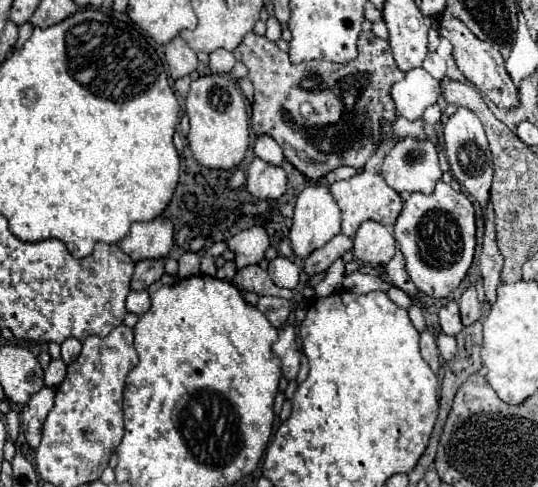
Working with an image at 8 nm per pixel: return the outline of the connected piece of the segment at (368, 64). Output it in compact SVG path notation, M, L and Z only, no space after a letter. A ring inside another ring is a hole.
M362 32L358 40L358 58L346 64L336 64L330 60L312 60L292 64L290 56L282 52L276 42L270 42L266 36L246 34L240 46L234 50L236 60L242 60L248 68L248 78L254 84L254 104L252 104L252 130L256 136L272 136L278 146L284 150L286 160L306 178L318 182L328 172L340 166L364 168L368 158L376 154L380 148L380 120L394 122L396 108L390 98L390 88L398 80L402 80L404 72L400 72L392 60L390 44L372 32ZM310 102L314 106L314 114L310 118L302 118L300 104Z

